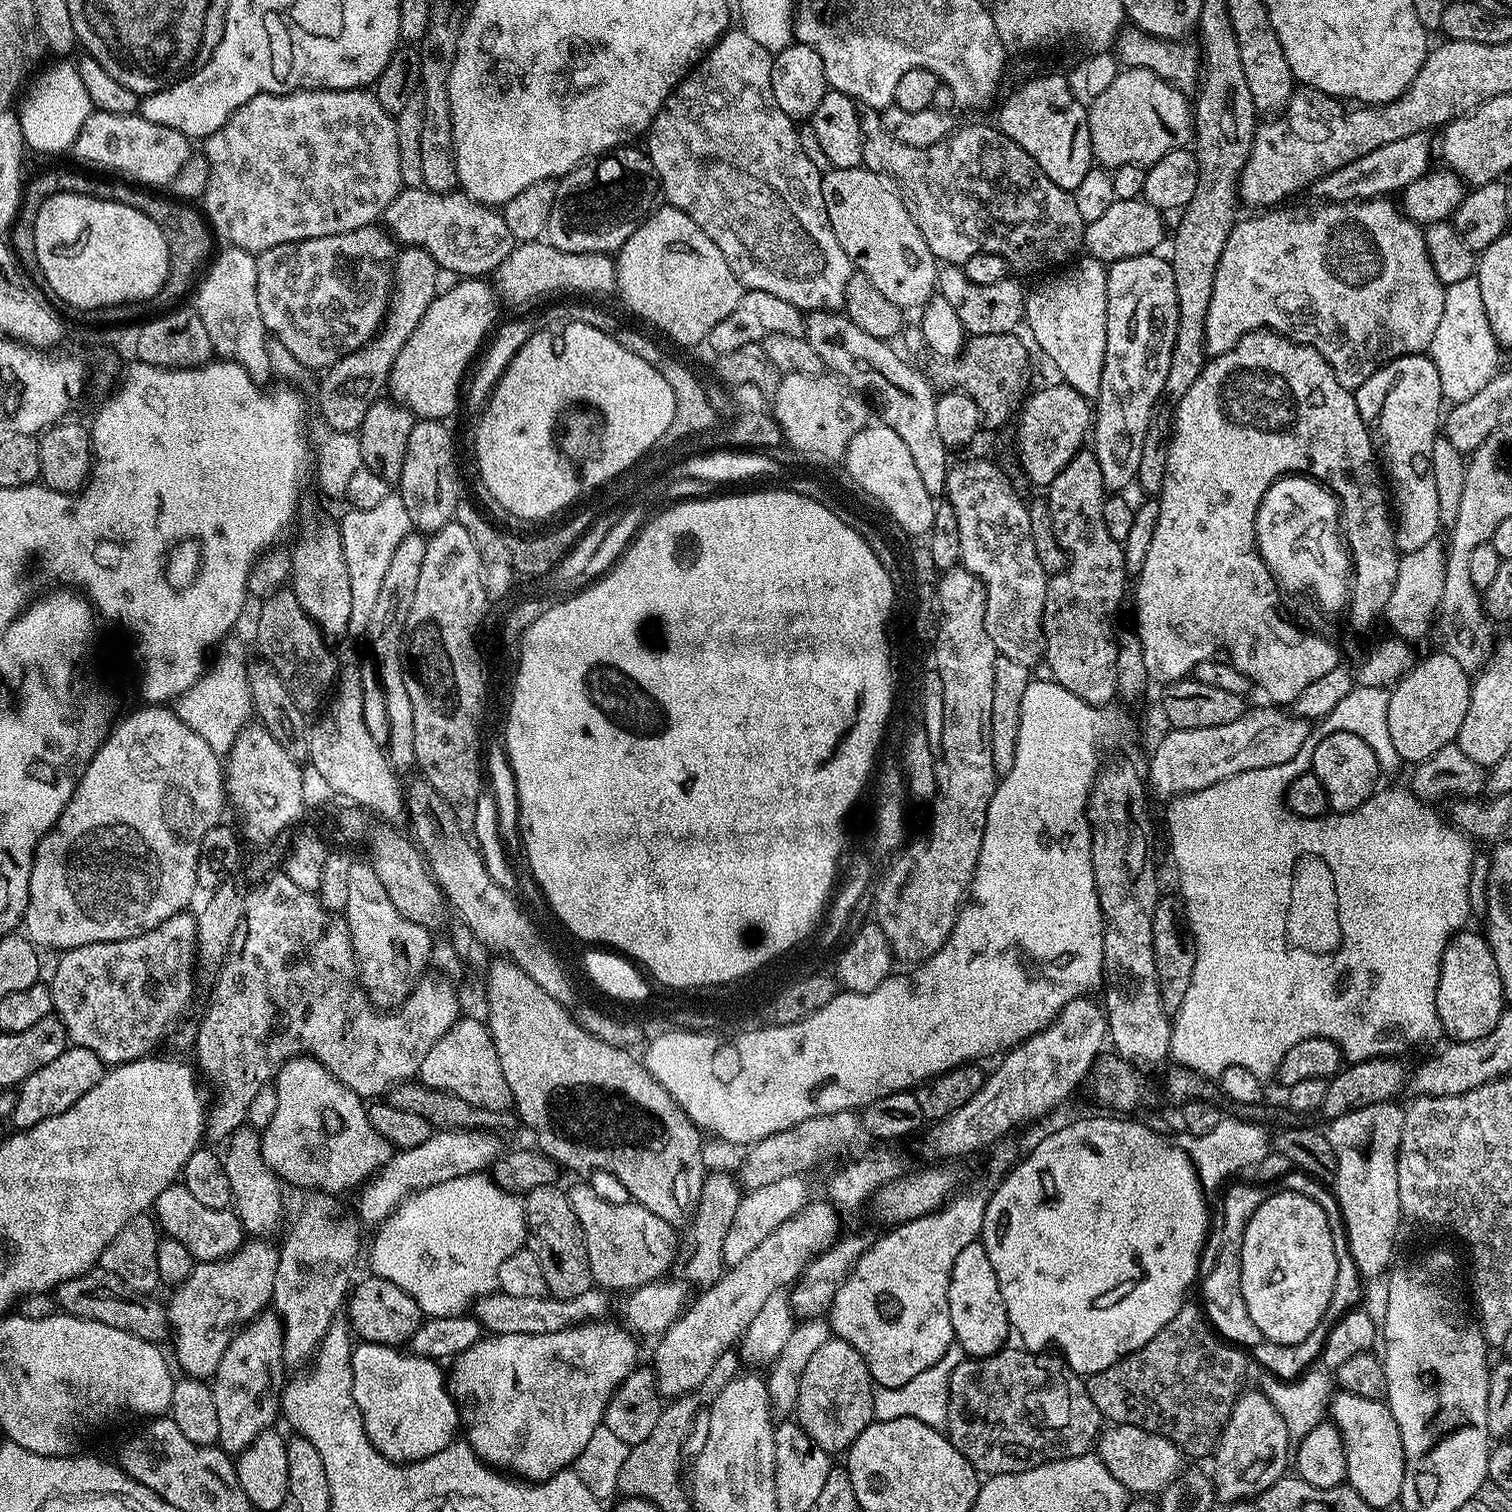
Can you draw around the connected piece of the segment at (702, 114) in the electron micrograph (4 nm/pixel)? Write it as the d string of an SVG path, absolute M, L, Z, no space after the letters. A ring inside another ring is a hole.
M743 30L725 32L704 59L680 81L680 85L670 93L656 117L652 119L646 133L646 155L660 179L663 199L671 207L690 214L690 218L694 218L694 222L698 222L698 226L706 230L706 238L710 238L710 242L714 242L714 246L722 250L722 258L726 258L730 270L734 270L738 282L744 285L745 289L762 290L766 294L774 294L774 298L786 298L786 302L798 306L801 310L840 310L843 309L846 298L846 282L850 282L854 269L846 250L842 250L842 246L838 246L838 238L834 238L834 230L826 214L826 202L822 202L822 173L806 158L805 151L799 146L797 121L782 114L778 102L774 102L774 86L770 86L772 57L773 53L758 46L758 42L754 42L754 38L750 38L750 34Z

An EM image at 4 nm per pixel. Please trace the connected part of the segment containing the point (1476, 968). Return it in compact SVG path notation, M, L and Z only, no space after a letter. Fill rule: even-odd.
M1461 930L1449 940L1440 963L1436 995L1438 1018L1443 1035L1453 1041L1486 1038L1486 1034L1498 1026L1498 1018L1506 1007L1502 978L1488 941L1481 933L1479 936L1468 931Z

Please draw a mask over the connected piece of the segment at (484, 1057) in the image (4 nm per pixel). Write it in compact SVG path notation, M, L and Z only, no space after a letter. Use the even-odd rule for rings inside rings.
M461 1018L453 1028L446 1030L446 1034L434 1042L430 1054L422 1058L418 1080L426 1087L457 1095L474 1107L486 1110L502 1111L512 1102L510 1086L506 1086L506 1074L502 1074L502 1062L498 1062L492 1034L483 1019Z

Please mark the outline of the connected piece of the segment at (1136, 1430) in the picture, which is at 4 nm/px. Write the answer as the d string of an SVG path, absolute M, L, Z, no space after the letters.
M1117 1424L1105 1427L1100 1433L1098 1455L1101 1462L1106 1466L1106 1470L1110 1470L1110 1474L1114 1474L1114 1478L1118 1478L1118 1482L1122 1482L1122 1486L1129 1494L1159 1494L1165 1488L1171 1486L1182 1471L1182 1465L1180 1465L1182 1453L1180 1449L1174 1446L1174 1442L1170 1442L1158 1434L1147 1432L1138 1426L1130 1426L1129 1424Z

